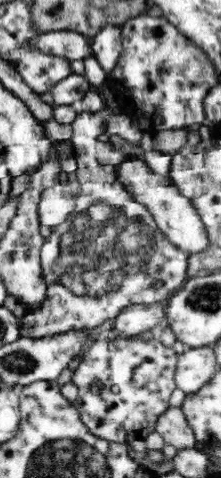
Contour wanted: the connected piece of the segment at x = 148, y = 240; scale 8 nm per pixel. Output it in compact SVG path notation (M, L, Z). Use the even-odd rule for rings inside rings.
M69 141L55 144L52 153L52 158L57 160L73 155L77 166L76 176L82 187L81 194L76 198L75 210L67 216L65 222L52 228L53 233L45 239L41 248L47 300L43 302L41 310L26 314L20 320L21 334L27 338L43 338L82 328L95 328L107 319L115 319L129 306L165 302L188 280L186 273L190 256L164 238L147 206L137 202L126 186L118 181L119 165L101 164L92 154L72 153L73 147Z

